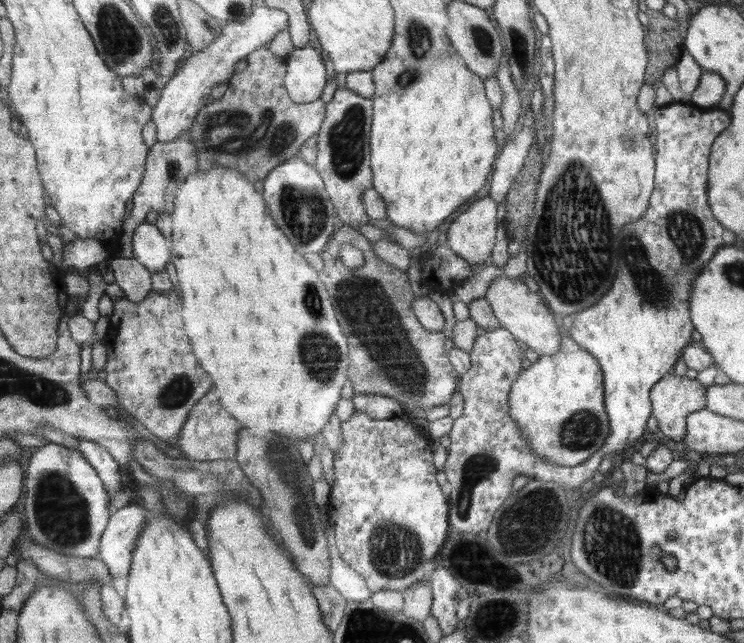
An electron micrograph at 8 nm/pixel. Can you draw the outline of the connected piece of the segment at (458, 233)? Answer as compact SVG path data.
M488 195L475 200L447 229L447 246L470 266L487 263L497 230L495 206L496 201Z

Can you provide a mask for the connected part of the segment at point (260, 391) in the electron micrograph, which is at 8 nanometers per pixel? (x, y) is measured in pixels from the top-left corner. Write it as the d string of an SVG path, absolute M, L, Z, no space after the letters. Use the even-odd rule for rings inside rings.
M218 166L210 171L202 168L189 176L182 184L177 198L174 200L175 212L172 214L173 234L169 240L170 249L173 253L172 263L176 266L181 283L183 300L183 318L187 320L187 334L191 336L191 342L195 344L195 354L199 356L199 362L207 372L211 372L211 378L215 380L215 392L222 407L229 410L239 422L245 424L253 435L263 438L271 432L277 432L281 436L287 436L291 443L299 440L311 441L313 443L317 434L325 428L329 418L337 411L339 400L342 399L343 386L349 379L351 370L350 345L348 338L343 333L342 325L339 323L334 304L330 300L330 292L326 284L323 284L319 270L314 267L300 252L297 252L293 243L285 236L285 232L275 224L271 218L269 206L263 200L263 196L255 190L255 186L245 178L245 175L236 168L225 168Z

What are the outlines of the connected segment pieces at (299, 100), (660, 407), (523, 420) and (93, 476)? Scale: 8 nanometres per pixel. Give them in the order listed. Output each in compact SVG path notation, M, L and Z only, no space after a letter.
M308 46L297 48L286 61L288 69L284 81L291 100L297 105L320 100L327 86L327 70L321 53Z
M672 372L663 375L648 394L659 431L672 441L683 440L686 416L704 408L705 389L696 379L685 375L675 376Z
M565 337L556 353L539 355L528 368L521 368L510 386L509 415L536 457L572 467L585 462L603 446L609 428L602 380L592 356Z
M78 439L80 450L65 446L37 447L26 470L24 511L31 539L41 546L76 557L97 557L112 510L110 494L123 490L121 466L98 442Z

